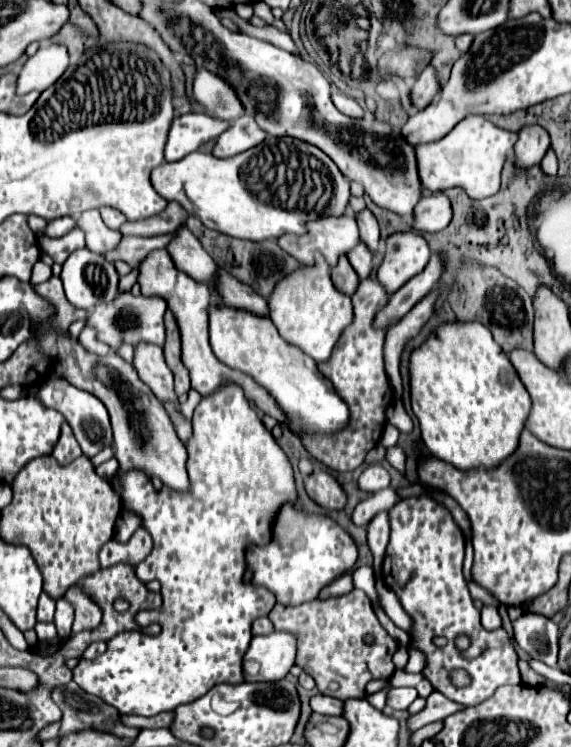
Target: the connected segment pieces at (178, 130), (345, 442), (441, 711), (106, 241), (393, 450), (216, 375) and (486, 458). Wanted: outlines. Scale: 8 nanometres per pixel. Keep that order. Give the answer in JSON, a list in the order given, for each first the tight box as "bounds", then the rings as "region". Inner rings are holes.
[{"bounds":[165,112,229,162],"region":[[[189,112],[177,116],[171,124],[169,138],[165,144],[165,160],[177,162],[187,154],[199,150],[211,138],[217,138],[221,132],[229,128],[227,120],[217,120],[203,112]]]},{"bounds":[301,278,397,472],"region":[[[377,278],[361,280],[355,296],[351,298],[355,302],[355,318],[349,330],[341,334],[341,340],[337,342],[337,350],[333,350],[333,356],[329,362],[319,364],[319,370],[325,378],[329,378],[337,390],[337,394],[349,402],[351,410],[351,422],[337,440],[329,440],[327,436],[321,436],[321,440],[301,440],[305,448],[323,464],[327,464],[333,470],[345,472],[355,470],[363,460],[365,454],[377,446],[381,434],[383,434],[383,422],[385,422],[385,410],[389,406],[389,380],[385,372],[385,360],[383,360],[383,346],[385,336],[391,326],[397,324],[397,320],[385,328],[375,328],[373,318],[381,308],[387,306],[391,294],[379,284]]]},{"bounds":[409,690,465,730],"region":[[[435,690],[435,692],[427,698],[425,710],[421,710],[419,714],[415,714],[415,716],[409,718],[409,728],[411,728],[411,730],[419,730],[419,728],[423,728],[423,726],[429,724],[429,722],[445,720],[447,716],[451,716],[451,714],[455,714],[455,712],[459,712],[459,710],[465,710],[465,706],[449,700],[447,696],[443,696],[441,692]]]},{"bounds":[77,210,123,254],"region":[[[99,210],[83,212],[77,224],[81,224],[81,228],[85,230],[87,248],[93,250],[95,254],[105,254],[105,252],[115,250],[123,238],[119,230],[111,230],[105,226],[103,218],[99,216]]]},{"bounds":[387,446,405,474],"region":[[[401,446],[387,448],[387,460],[393,464],[393,468],[397,468],[402,474],[405,473],[405,452]]]},{"bounds":[137,250,287,426],"region":[[[167,250],[165,252],[151,252],[145,258],[145,264],[141,264],[141,268],[139,268],[137,282],[141,284],[142,295],[165,298],[167,306],[177,316],[177,322],[179,322],[179,328],[181,328],[183,358],[185,358],[185,366],[189,368],[189,374],[191,374],[191,388],[195,388],[197,392],[201,392],[205,396],[205,394],[215,392],[225,380],[231,380],[231,382],[239,384],[245,390],[245,396],[251,402],[255,402],[265,414],[277,418],[283,426],[287,426],[287,422],[281,416],[281,412],[277,412],[277,404],[273,404],[273,400],[269,400],[269,394],[265,394],[265,388],[253,384],[253,380],[249,380],[249,376],[241,376],[241,372],[233,372],[231,368],[221,364],[217,360],[217,356],[213,354],[213,350],[209,346],[209,328],[207,328],[211,296],[209,296],[209,288],[205,288],[205,284],[197,284],[195,280],[191,280],[189,276],[179,272],[175,268],[175,264],[173,264],[173,260],[171,260]]]},{"bounds":[411,324,531,470],"region":[[[443,324],[421,348],[411,354],[411,408],[421,426],[421,438],[429,454],[459,470],[497,468],[519,446],[521,432],[531,412],[531,396],[519,380],[513,364],[483,324]]]}]

